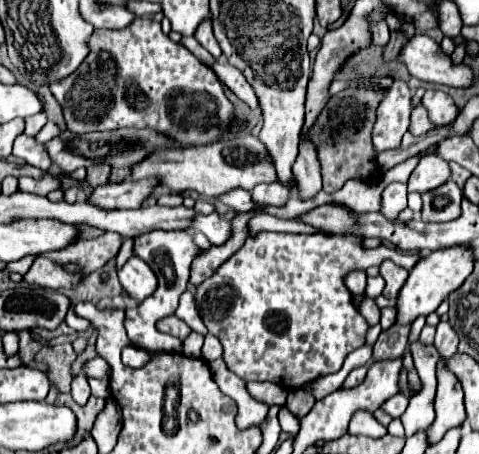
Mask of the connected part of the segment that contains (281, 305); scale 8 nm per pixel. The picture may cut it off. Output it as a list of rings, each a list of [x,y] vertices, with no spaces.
[[[262,231],[262,233],[254,235],[254,237],[248,237],[240,251],[236,251],[228,261],[224,261],[224,265],[220,265],[214,275],[210,275],[208,279],[204,279],[194,289],[196,305],[198,305],[198,311],[200,311],[200,317],[202,317],[204,325],[208,327],[208,333],[212,333],[212,335],[216,335],[220,339],[220,343],[224,347],[224,355],[222,357],[224,357],[228,369],[232,373],[236,373],[244,381],[272,381],[272,383],[284,385],[286,389],[300,389],[300,385],[306,383],[306,381],[314,381],[318,377],[322,377],[322,375],[340,371],[346,355],[364,345],[364,337],[366,337],[366,329],[368,329],[368,323],[358,313],[358,309],[352,305],[352,295],[350,295],[348,287],[344,285],[346,275],[352,273],[352,271],[366,271],[372,265],[380,265],[384,259],[396,261],[396,265],[402,265],[402,267],[410,269],[418,261],[418,257],[420,257],[420,255],[404,255],[404,253],[398,253],[396,249],[382,249],[382,247],[378,247],[378,249],[366,249],[362,245],[362,241],[364,241],[364,237],[358,237],[354,233],[322,233],[322,231],[318,231],[318,233],[310,233],[310,235],[304,235],[304,233],[292,235],[292,233]]]

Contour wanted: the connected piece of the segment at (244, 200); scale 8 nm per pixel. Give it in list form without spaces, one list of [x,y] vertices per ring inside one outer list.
[[[238,187],[238,189],[232,189],[232,191],[228,191],[228,193],[222,193],[222,195],[218,197],[218,201],[222,201],[222,203],[228,205],[228,207],[232,207],[234,211],[250,211],[250,209],[254,209],[250,191],[240,189],[240,187]]]

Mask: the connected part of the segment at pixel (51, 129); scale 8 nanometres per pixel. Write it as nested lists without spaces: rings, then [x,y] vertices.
[[[48,121],[48,123],[34,135],[34,139],[36,139],[38,143],[44,143],[44,141],[50,141],[52,137],[56,137],[56,133],[60,133],[60,129],[56,127],[56,123]]]

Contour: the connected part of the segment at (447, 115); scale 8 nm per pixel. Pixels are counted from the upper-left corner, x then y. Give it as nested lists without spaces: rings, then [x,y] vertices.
[[[428,89],[422,97],[422,105],[428,111],[428,117],[434,125],[446,125],[448,121],[456,119],[458,107],[454,105],[452,97],[444,91],[436,91],[436,89]]]

